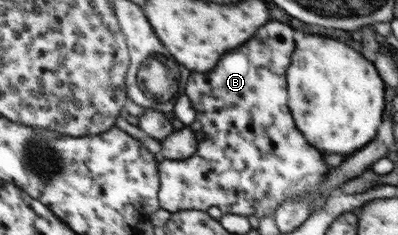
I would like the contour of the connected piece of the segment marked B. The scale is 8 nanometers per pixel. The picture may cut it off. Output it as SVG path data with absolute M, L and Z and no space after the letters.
M267 22L241 48L225 54L215 70L190 74L184 98L193 105L205 135L198 142L196 153L188 159L158 162L160 208L174 213L180 210L207 211L211 206L217 206L223 215L247 217L253 214L261 219L274 214L282 202L290 198L306 198L310 212L326 206L329 196L316 193L315 186L322 184L333 168L325 163L324 155L306 141L288 107L286 72L295 50L294 42L291 26L283 22Z

